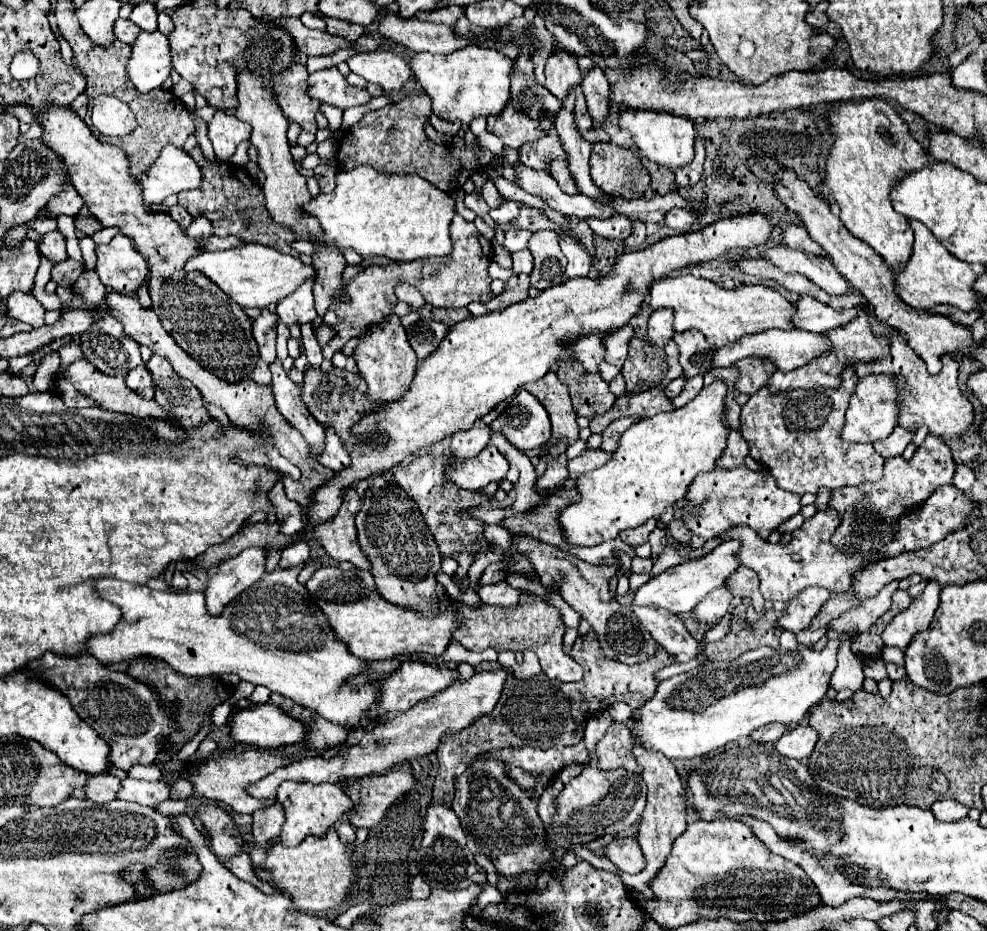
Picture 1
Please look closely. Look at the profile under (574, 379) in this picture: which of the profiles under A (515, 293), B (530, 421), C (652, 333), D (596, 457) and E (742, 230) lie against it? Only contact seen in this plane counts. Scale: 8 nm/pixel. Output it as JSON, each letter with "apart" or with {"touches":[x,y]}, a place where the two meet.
{"A":"apart","B":"apart","C":"apart","D":"apart","E":{"touches":[562,360]}}

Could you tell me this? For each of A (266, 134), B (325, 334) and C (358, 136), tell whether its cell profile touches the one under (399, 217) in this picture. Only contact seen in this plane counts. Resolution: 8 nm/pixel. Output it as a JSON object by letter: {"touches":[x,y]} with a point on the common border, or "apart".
{"A":{"touches":[312,215]},"B":"apart","C":{"touches":[397,174]}}

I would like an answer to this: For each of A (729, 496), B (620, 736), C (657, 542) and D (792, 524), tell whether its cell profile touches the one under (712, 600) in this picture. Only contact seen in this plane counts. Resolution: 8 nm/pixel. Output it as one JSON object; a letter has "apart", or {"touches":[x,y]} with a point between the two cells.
{"A":"apart","B":"apart","C":"apart","D":"apart"}

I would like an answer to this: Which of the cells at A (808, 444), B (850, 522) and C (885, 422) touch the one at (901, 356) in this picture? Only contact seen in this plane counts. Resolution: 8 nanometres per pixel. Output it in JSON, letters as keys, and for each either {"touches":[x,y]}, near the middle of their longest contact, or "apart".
{"A":{"touches":[854,371]},"B":{"touches":[937,435]},"C":{"touches":[896,393]}}

